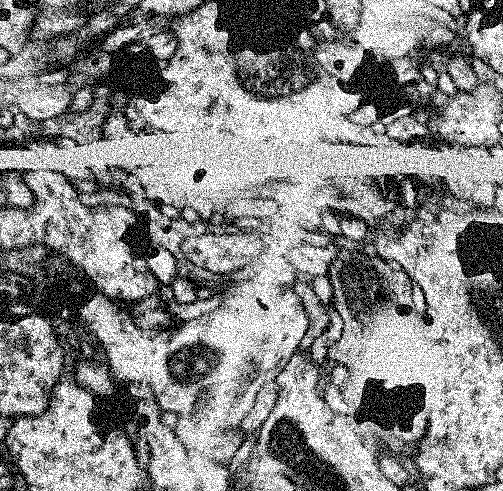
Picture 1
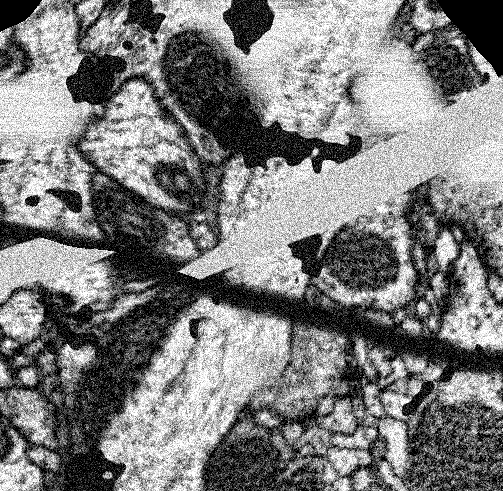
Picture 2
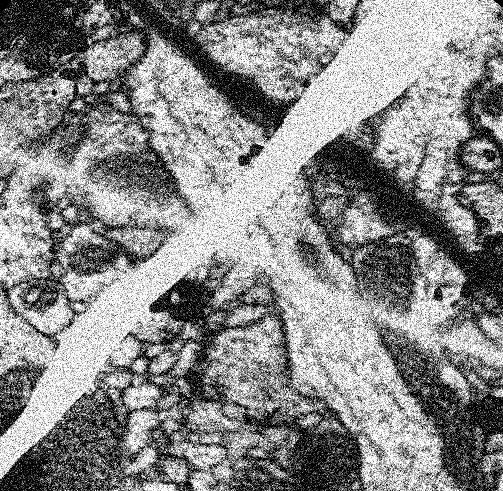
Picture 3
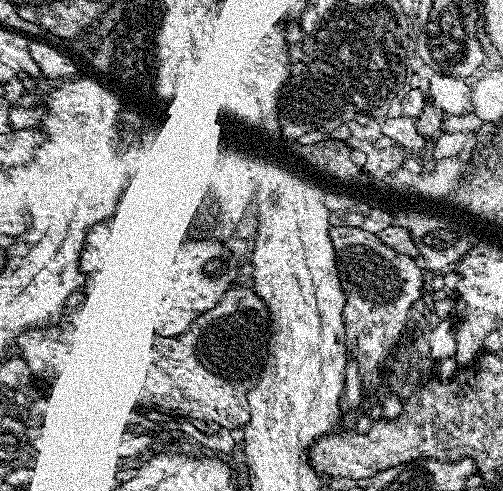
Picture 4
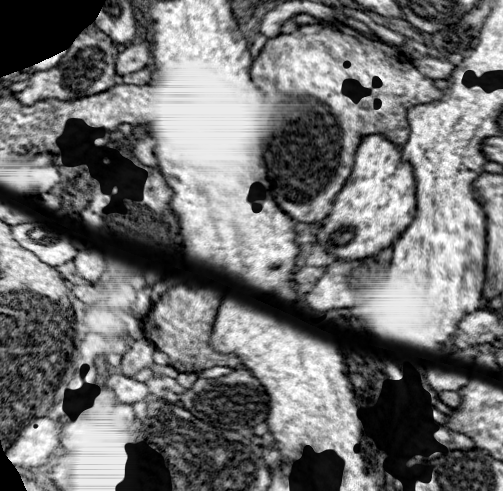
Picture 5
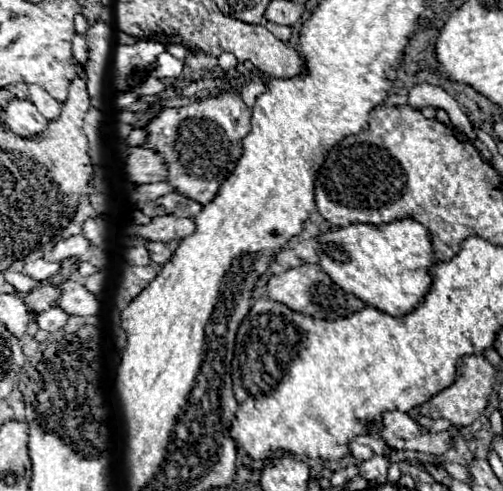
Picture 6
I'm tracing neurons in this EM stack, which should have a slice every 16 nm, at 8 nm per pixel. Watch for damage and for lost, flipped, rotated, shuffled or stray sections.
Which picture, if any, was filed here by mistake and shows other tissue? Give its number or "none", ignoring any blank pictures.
1

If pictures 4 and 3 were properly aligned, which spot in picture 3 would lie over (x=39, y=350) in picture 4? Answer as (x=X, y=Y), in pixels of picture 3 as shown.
(x=329, y=36)

